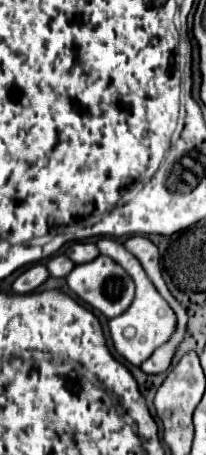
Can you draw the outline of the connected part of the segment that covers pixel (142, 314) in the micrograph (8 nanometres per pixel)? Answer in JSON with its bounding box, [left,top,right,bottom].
[96,238,176,366]

